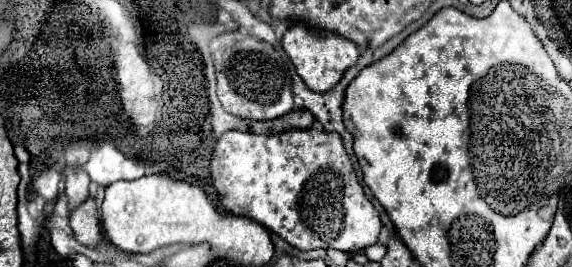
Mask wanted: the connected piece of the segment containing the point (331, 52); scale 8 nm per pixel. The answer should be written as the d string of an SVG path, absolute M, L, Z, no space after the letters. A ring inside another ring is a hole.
M301 23L287 29L287 33L283 35L283 49L295 65L297 75L315 93L325 93L333 89L341 81L341 75L359 59L359 49L349 39L337 37L333 33L315 33Z

